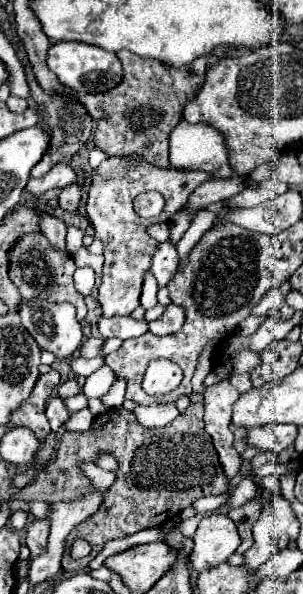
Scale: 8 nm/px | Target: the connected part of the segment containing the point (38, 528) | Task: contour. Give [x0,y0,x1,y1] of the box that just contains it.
[26,518,50,560]

